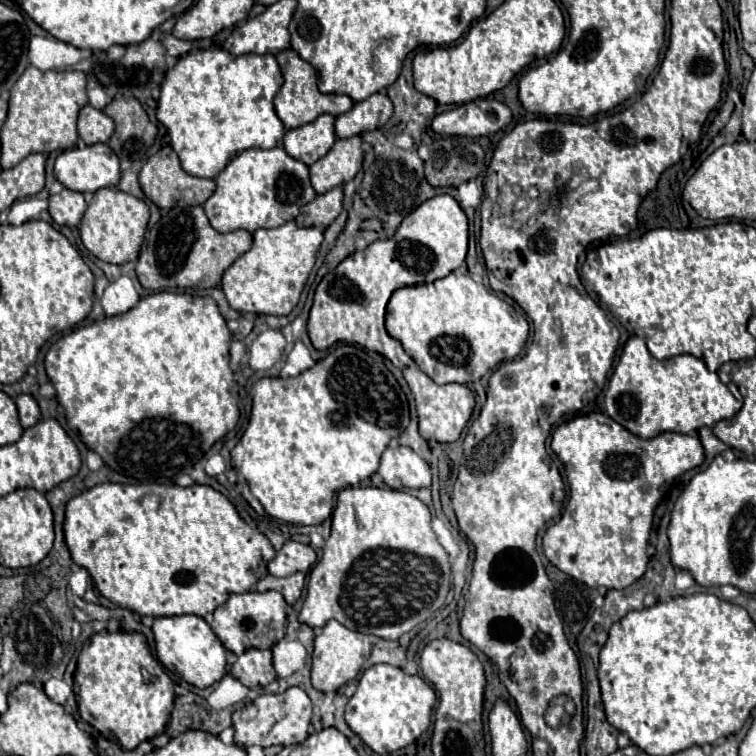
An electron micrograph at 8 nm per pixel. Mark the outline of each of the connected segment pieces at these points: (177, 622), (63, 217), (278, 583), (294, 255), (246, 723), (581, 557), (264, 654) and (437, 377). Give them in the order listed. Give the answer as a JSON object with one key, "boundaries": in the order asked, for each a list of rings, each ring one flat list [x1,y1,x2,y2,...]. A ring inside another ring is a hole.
{"boundaries":[[[178,615,178,617,156,617,152,623,156,655,166,669,176,669,184,681,194,687,210,687,226,675,226,649,210,629,210,625,196,615]],[[62,189,58,195,50,195,50,207,48,213,58,225,66,227,76,227,86,211,86,201,84,195,78,191]],[[294,573,290,577,272,577,272,575,266,575,258,581,256,589,258,591,268,591,268,589,274,589,274,591,280,591,286,599,288,605,296,603,302,595,302,587,304,587,304,581,306,581,306,575,304,573]],[[288,221,286,225,276,227,276,229,258,229,254,233,254,241,252,241,250,251,240,255,226,269,226,273,222,277,222,289,226,293,230,307,240,311,240,313,288,315,296,307,300,293,304,289,304,283,306,283,314,263,316,263,316,253,320,249,320,243,322,243,322,229,312,229,312,227,304,229,304,227,298,227,294,221]],[[290,687,284,693,276,695,260,695,254,699,256,713,254,715,244,715,242,711,236,711,232,715,234,721,234,741,238,745,250,747,272,747,272,745,296,745,302,743,308,737,308,727,312,719,312,703,308,695,300,687]],[[590,413,577,415,572,421,566,421,560,427,556,427,550,447,564,463,570,493,562,519,556,525,548,527,542,539,544,555,560,571,586,583,588,587,624,589,632,585,646,571,648,537,652,529,654,511,661,502,663,489,675,481,678,475,698,467,704,461,704,447,700,439,680,433,662,433,654,439,640,441,610,417,602,413],[624,533,628,533,632,541,624,543]],[[246,649,236,663,232,665,230,673,240,679,242,685,250,689,266,687,278,675,272,667,272,651,270,649]],[[452,271,430,285,402,287,386,307,386,331,398,339,418,369,434,383,472,383,502,361,510,361,526,345,528,321,512,305,496,297,472,277]]]}

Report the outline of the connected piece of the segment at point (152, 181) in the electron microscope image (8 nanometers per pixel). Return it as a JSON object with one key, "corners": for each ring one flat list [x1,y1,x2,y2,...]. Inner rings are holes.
{"corners":[[162,147,156,155,152,155,146,161,146,165,142,167,138,179,140,179,142,191,146,193,146,197,150,197,160,209,162,207,174,207,174,205,182,205,182,207,204,205,204,201,216,189,214,179,200,179,200,177,194,177,194,175,188,175,182,169,180,159,178,159,178,155,176,155,176,151,172,147],[170,201,172,201,172,205,170,205]]}

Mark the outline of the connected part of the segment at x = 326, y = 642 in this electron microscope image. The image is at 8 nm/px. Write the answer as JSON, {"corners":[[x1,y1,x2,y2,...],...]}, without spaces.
{"corners":[[328,621,326,627,322,629,322,633,316,637,314,641,314,655,312,655,312,669,310,669,310,677,312,677,312,687,318,691,338,691,342,685,354,681,364,665,364,661,370,657,372,651,372,643,370,637,358,631,350,631,348,627,344,627,338,621]]}

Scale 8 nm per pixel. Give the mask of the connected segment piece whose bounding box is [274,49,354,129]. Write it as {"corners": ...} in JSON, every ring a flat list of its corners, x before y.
{"corners":[[284,49,276,55,276,61,282,69,282,75,284,75,284,85,280,89,280,93,276,95,274,99,274,107,276,107,276,113,278,117,282,119,284,127,286,129,294,129,294,127,300,127,300,125,306,125,310,121,314,121,318,115,322,113,330,113,330,115,342,115,346,113,348,109,352,109,354,101,348,97,348,95,336,95,336,93,330,93,330,95,324,95,318,91,316,87,316,71,314,67,304,61,294,49]]}

